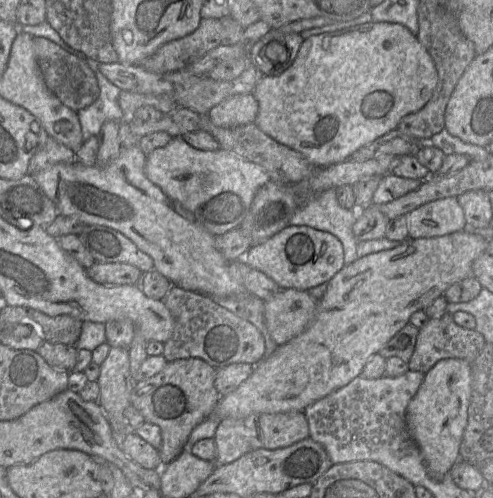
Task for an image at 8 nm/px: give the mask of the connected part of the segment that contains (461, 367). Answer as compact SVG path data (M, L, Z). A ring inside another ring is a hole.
M464 359L438 361L427 373L407 407L410 436L419 447L432 478L441 481L460 460L460 445L468 423L472 392L472 364Z

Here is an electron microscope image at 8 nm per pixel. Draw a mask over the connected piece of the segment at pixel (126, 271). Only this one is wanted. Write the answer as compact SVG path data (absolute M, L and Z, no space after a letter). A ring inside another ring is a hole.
M94 263L86 272L89 278L103 285L139 285L143 275L127 263Z

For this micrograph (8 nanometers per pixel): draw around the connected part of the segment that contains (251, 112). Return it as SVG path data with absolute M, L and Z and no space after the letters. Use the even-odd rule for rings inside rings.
M253 93L234 95L212 107L208 112L210 121L217 127L232 128L253 123L258 114L258 102Z

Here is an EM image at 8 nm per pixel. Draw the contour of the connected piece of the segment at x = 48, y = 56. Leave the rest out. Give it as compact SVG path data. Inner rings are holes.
M34 37L33 44L36 61L47 89L65 106L77 112L90 106L98 98L98 81L86 61L43 37Z

